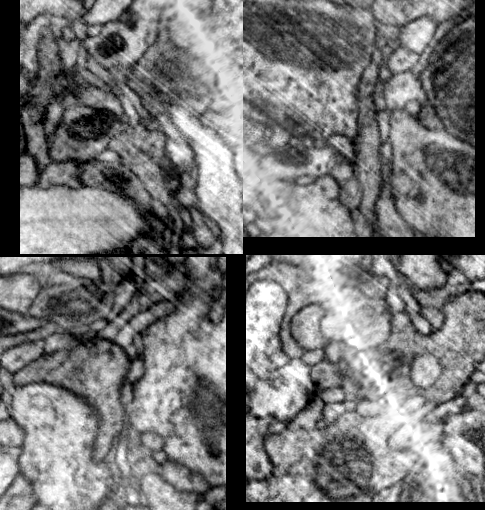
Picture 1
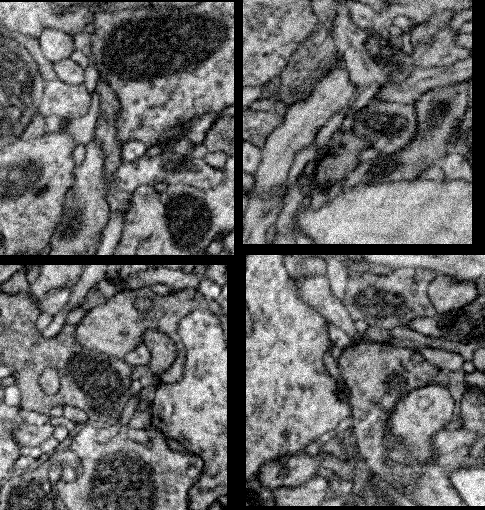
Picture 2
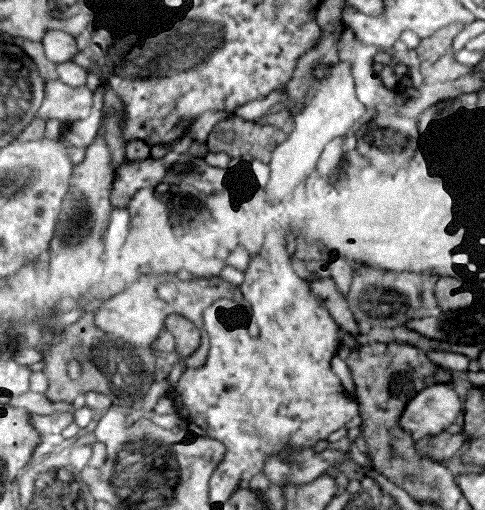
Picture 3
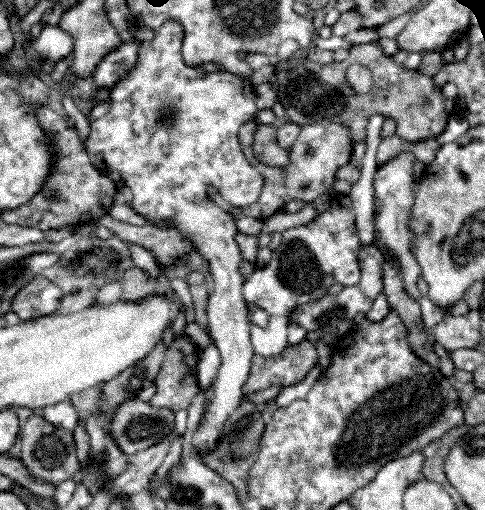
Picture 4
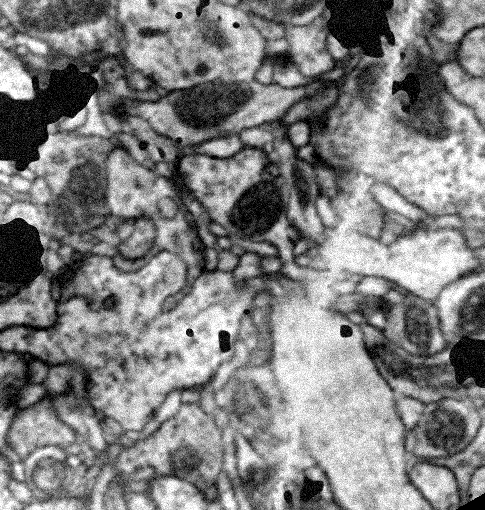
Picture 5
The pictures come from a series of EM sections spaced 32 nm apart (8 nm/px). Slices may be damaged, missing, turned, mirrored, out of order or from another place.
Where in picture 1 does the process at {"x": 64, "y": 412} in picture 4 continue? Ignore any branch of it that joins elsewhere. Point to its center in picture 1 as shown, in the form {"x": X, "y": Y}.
{"x": 24, "y": 172}

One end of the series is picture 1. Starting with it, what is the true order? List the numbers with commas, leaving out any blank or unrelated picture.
1, 4, 2, 3, 5

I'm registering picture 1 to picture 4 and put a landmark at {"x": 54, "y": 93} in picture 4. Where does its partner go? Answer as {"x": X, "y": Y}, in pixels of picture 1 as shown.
{"x": 112, "y": 472}

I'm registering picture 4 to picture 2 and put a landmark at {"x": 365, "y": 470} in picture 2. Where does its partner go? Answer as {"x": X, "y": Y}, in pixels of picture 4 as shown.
{"x": 45, "y": 102}

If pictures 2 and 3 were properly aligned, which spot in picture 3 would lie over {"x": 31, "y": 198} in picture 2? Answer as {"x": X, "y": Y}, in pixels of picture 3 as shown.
{"x": 32, "y": 200}

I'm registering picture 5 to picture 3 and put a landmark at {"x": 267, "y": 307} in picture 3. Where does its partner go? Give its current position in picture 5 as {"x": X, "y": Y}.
{"x": 197, "y": 305}

